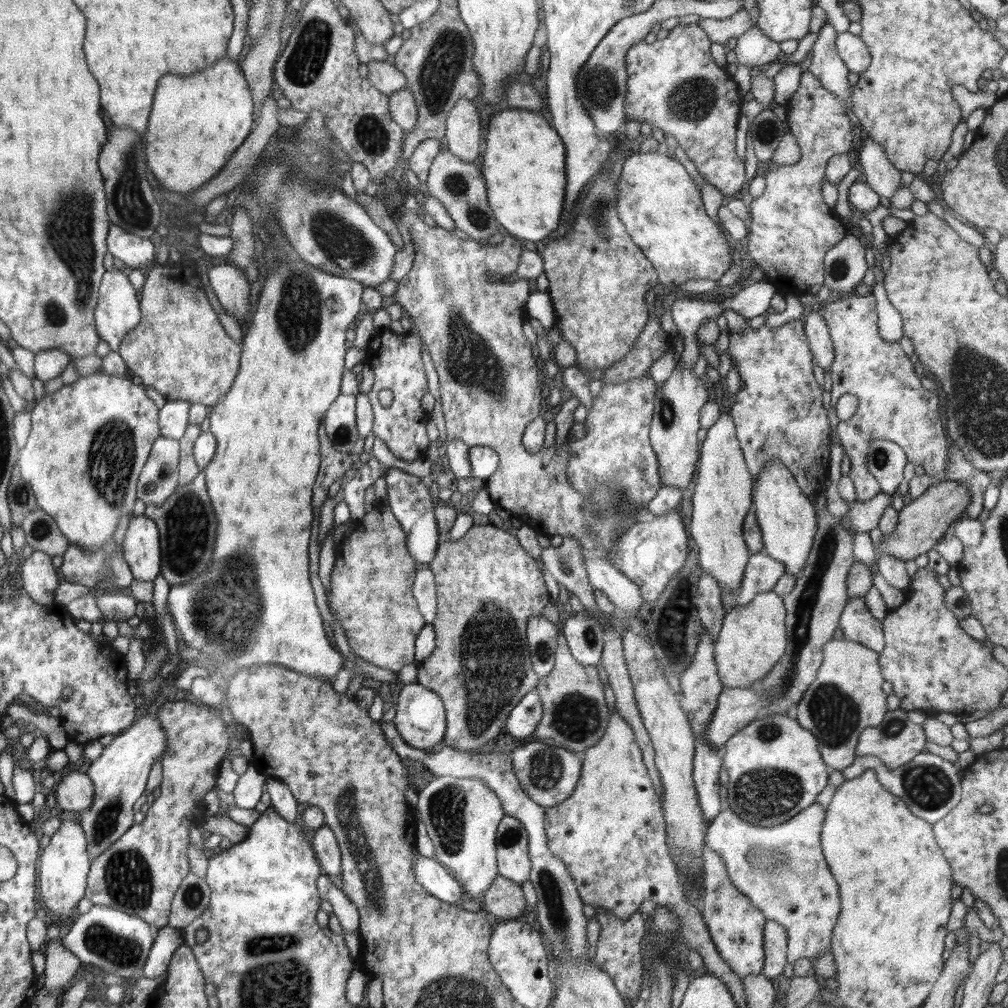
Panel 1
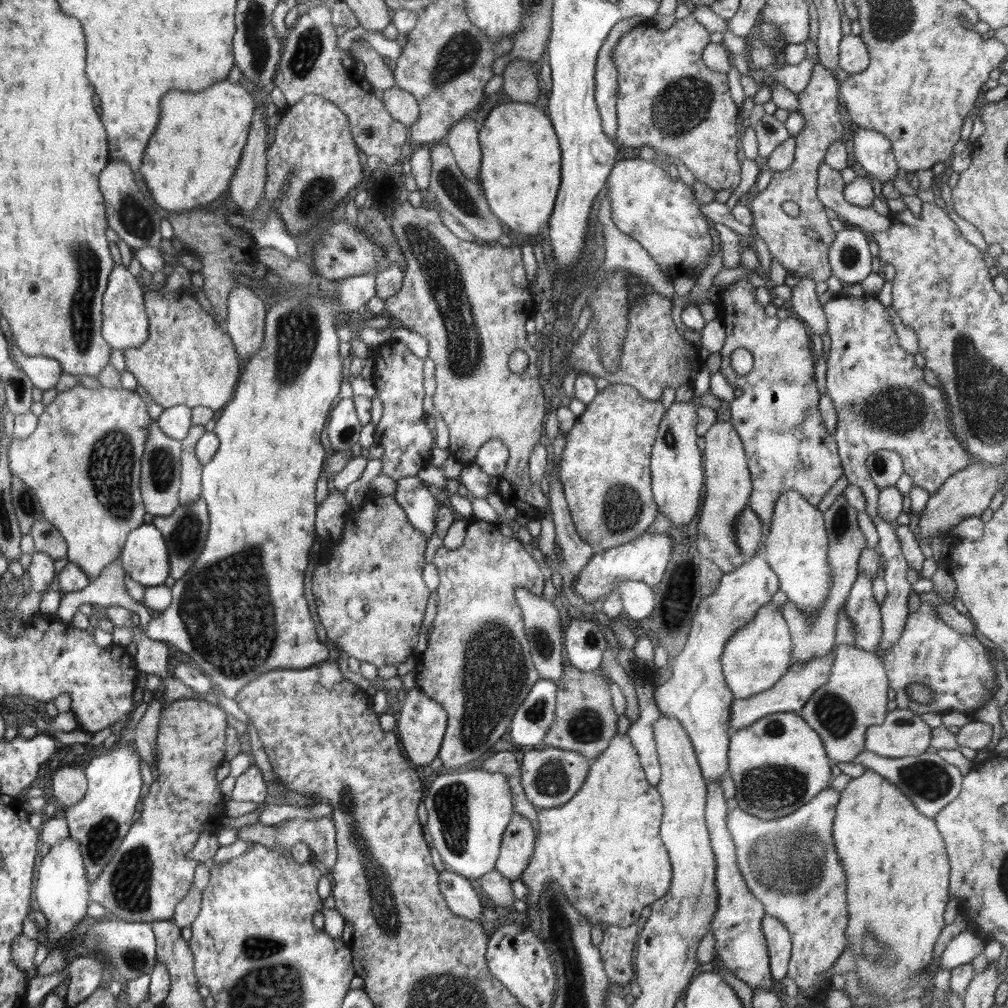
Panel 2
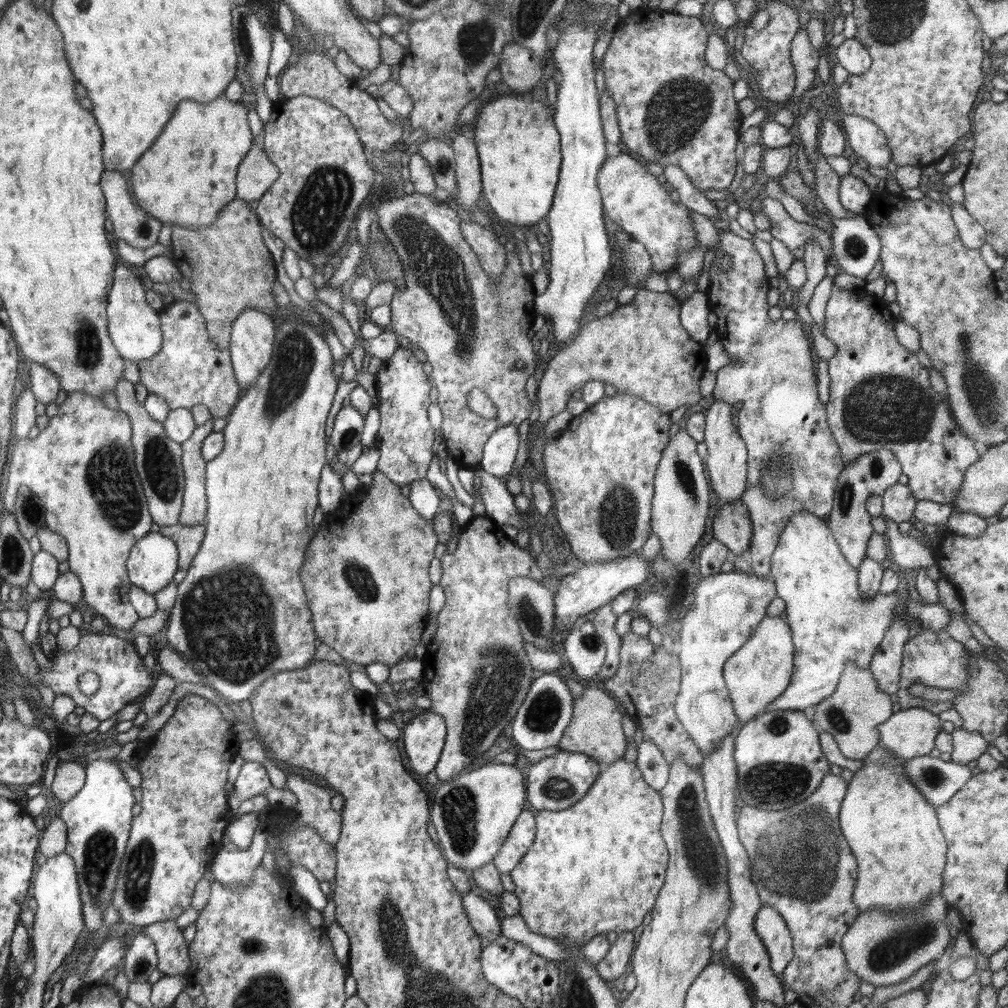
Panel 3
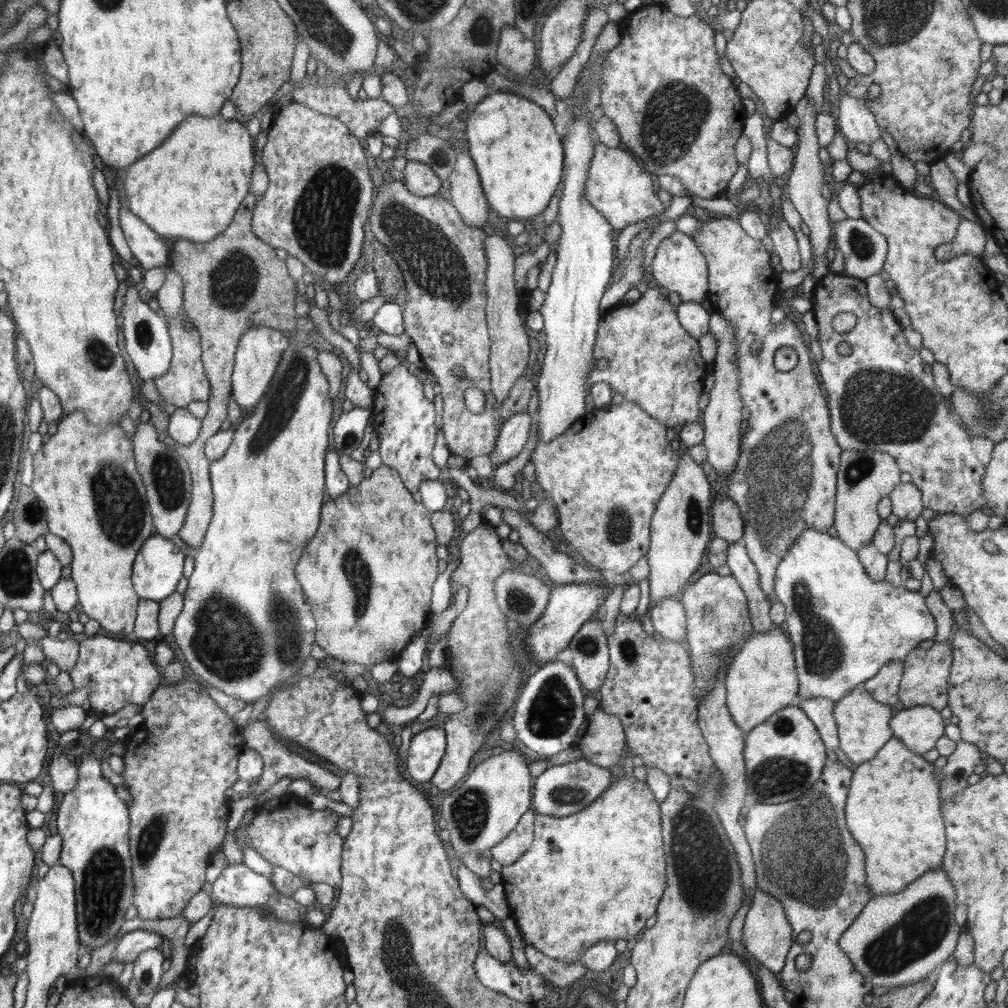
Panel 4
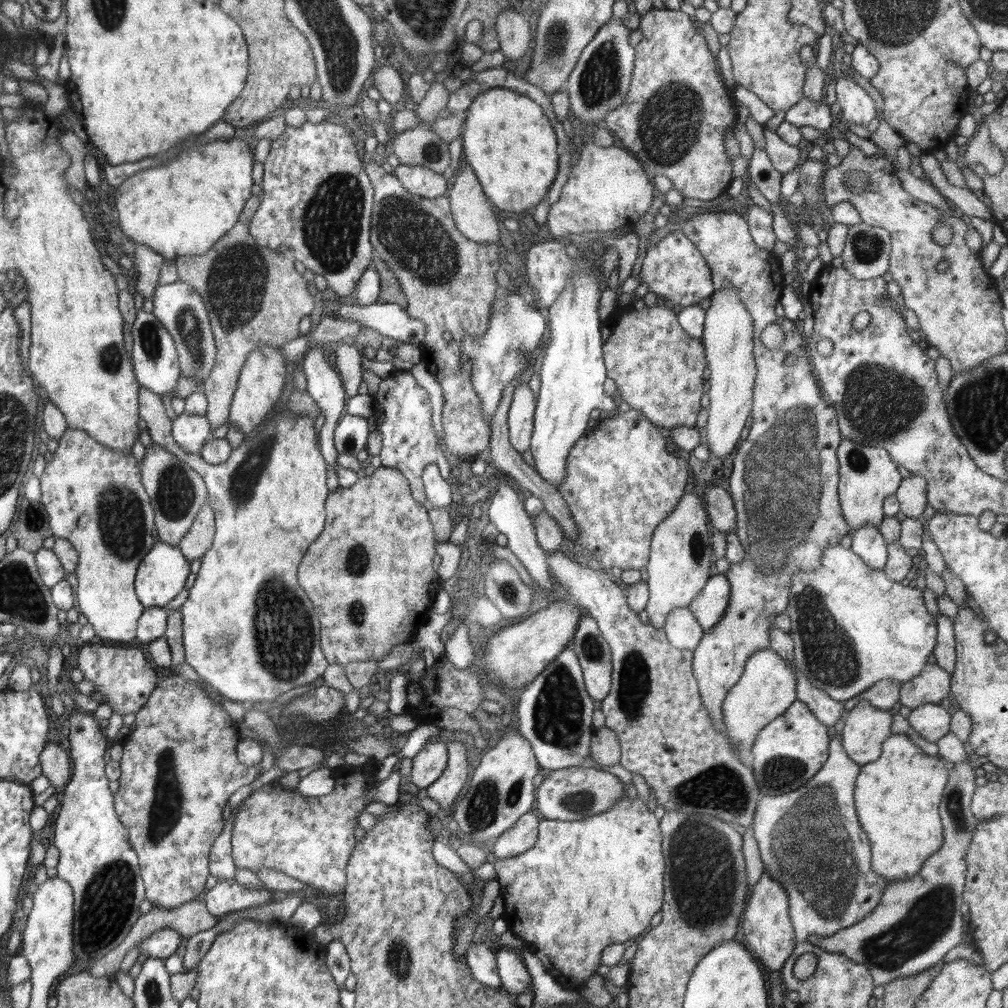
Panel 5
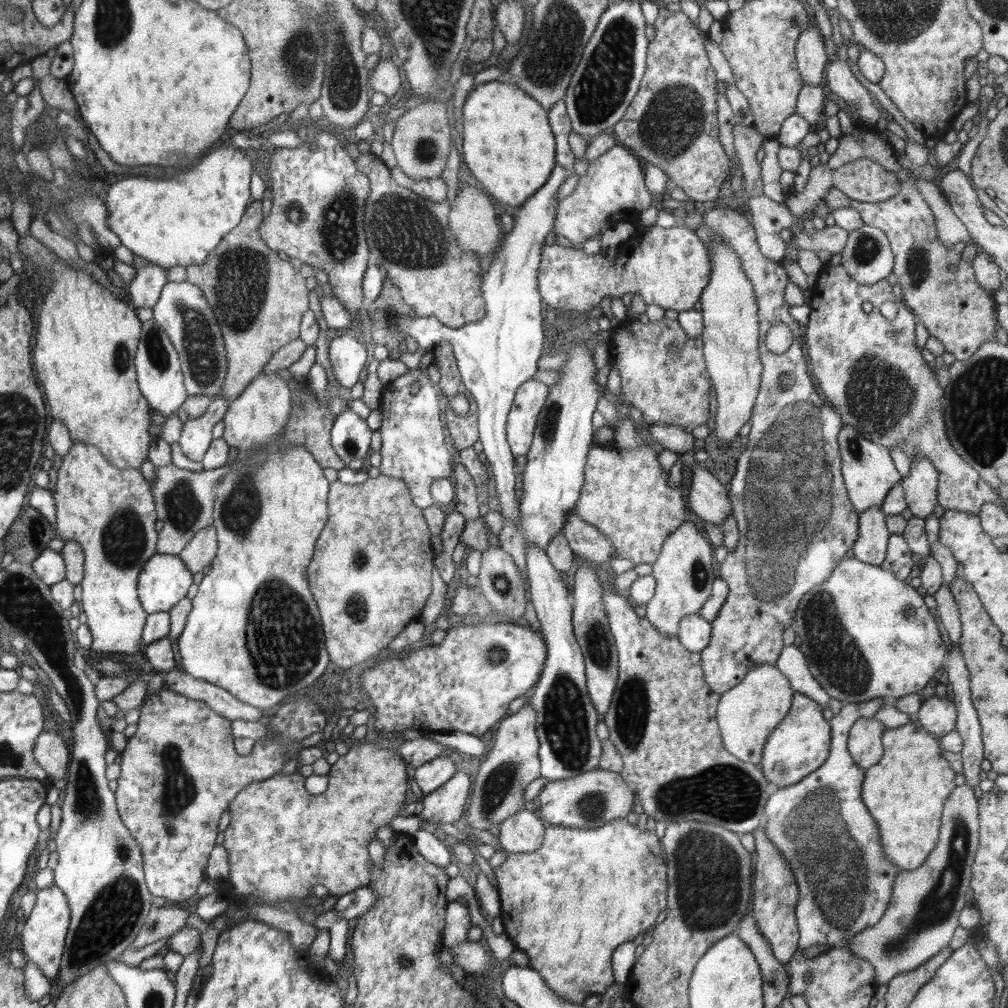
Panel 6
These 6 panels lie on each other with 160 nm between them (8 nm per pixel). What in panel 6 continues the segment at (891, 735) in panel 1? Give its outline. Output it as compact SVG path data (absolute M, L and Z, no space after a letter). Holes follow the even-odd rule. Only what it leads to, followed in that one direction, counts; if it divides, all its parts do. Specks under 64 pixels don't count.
M934 695L921 703L917 712L918 720L928 732L941 737L955 729L956 709L955 704L947 696L939 698Z

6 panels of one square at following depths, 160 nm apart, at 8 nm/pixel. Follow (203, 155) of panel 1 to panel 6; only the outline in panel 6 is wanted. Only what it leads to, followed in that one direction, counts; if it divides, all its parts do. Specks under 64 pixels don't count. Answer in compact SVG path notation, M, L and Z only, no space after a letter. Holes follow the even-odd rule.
M228 145L219 147L214 152L208 152L194 165L178 169L178 172L174 172L174 176L168 182L145 178L118 180L110 186L108 196L106 196L108 226L114 234L117 234L122 246L126 246L136 256L146 258L151 264L157 264L164 269L202 264L220 244L222 238L238 226L239 222L242 222L241 218L246 212L251 196L251 175L254 170L251 154Z

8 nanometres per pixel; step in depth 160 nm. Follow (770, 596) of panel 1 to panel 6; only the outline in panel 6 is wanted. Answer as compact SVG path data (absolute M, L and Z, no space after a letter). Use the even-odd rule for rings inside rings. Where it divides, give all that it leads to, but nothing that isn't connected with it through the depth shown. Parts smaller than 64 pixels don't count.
M762 664L749 670L742 682L721 694L717 706L717 725L726 750L760 768L764 745L770 733L788 714L794 693L790 681L776 666Z

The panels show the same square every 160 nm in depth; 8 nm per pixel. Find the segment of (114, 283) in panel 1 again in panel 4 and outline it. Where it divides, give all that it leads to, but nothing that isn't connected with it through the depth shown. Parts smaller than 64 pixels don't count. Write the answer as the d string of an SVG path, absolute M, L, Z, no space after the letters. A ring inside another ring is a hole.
M120 263L113 266L117 279L126 282L127 290L124 298L124 307L121 309L122 330L126 340L126 352L134 363L136 372L142 381L160 378L171 365L173 357L173 344L168 330L167 320L154 310L150 309L148 301L138 295L135 284L130 280L129 274Z

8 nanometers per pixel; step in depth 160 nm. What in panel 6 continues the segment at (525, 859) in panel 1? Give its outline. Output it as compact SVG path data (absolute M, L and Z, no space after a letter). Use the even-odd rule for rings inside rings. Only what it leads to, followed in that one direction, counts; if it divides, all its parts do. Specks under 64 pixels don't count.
M522 808L499 824L501 847L507 853L531 853L540 848L545 833L544 820Z

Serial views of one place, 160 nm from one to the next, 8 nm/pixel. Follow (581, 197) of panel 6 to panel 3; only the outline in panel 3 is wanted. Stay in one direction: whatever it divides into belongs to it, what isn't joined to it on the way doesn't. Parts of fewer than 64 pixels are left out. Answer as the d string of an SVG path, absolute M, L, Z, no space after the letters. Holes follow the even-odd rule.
M619 153L618 156L606 157L598 174L598 189L608 218L645 246L657 273L672 272L680 253L700 247L696 241L697 233L688 218L689 208L682 203L676 205L670 199L667 186L661 186L648 172L645 163L635 155Z

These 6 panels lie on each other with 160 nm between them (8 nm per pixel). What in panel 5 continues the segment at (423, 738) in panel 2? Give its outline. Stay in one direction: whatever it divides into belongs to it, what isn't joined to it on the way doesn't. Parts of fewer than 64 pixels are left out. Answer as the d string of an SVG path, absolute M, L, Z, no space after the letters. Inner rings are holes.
M439 740L431 742L412 759L412 782L418 788L428 788L446 768L447 744Z

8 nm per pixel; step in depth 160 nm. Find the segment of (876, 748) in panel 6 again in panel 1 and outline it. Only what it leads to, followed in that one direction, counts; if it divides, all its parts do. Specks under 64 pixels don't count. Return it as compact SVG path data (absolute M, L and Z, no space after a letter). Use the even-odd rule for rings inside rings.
M841 636L824 645L822 665L814 684L805 690L798 702L796 720L818 739L821 757L830 771L843 771L853 763L862 730L876 728L889 711L886 707L887 694L882 691L883 682L877 652Z

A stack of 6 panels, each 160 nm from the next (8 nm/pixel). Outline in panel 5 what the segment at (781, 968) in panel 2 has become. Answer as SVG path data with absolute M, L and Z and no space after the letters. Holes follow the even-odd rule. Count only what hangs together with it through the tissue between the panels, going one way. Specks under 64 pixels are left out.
M764 871L747 900L748 906L743 911L742 934L744 945L754 952L758 962L762 962L770 971L781 970L786 959L795 947L795 934L789 915L789 898L783 886Z

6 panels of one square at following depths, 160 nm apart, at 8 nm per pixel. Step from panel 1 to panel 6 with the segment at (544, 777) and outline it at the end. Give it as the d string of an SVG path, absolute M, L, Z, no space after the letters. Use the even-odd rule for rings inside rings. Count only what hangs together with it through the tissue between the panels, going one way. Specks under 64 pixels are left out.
M592 769L572 778L548 781L538 798L544 822L566 828L594 828L618 818L626 818L632 810L636 795L624 782L621 773Z

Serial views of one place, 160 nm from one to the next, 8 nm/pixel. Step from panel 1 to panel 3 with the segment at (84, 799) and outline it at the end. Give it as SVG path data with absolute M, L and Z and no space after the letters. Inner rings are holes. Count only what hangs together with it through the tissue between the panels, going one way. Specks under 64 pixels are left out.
M74 760L60 762L56 767L56 773L51 785L56 801L69 802L84 786L86 778L85 768Z

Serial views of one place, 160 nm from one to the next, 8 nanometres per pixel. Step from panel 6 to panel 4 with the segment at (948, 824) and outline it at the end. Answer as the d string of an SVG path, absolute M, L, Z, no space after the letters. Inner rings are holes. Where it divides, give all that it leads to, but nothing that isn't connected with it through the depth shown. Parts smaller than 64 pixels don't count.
M960 740L954 752L947 756L947 764L942 767L943 779L939 782L939 793L942 802L962 792L968 785L969 776L974 767L982 763L982 751L975 745ZM942 866L926 871L896 894L873 896L854 922L842 933L838 946L852 961L854 968L869 979L874 987L884 986L891 989L918 982L938 964L946 962L948 956L955 951L961 933L960 926L954 921L956 895L955 888Z

